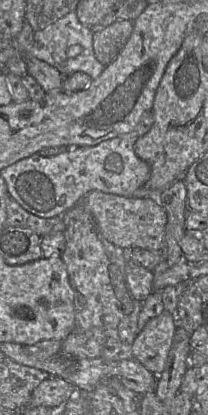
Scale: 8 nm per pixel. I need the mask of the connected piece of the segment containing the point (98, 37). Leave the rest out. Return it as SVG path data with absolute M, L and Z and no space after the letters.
M118 20L94 30L93 48L97 59L107 66L120 53L134 29L132 20Z

